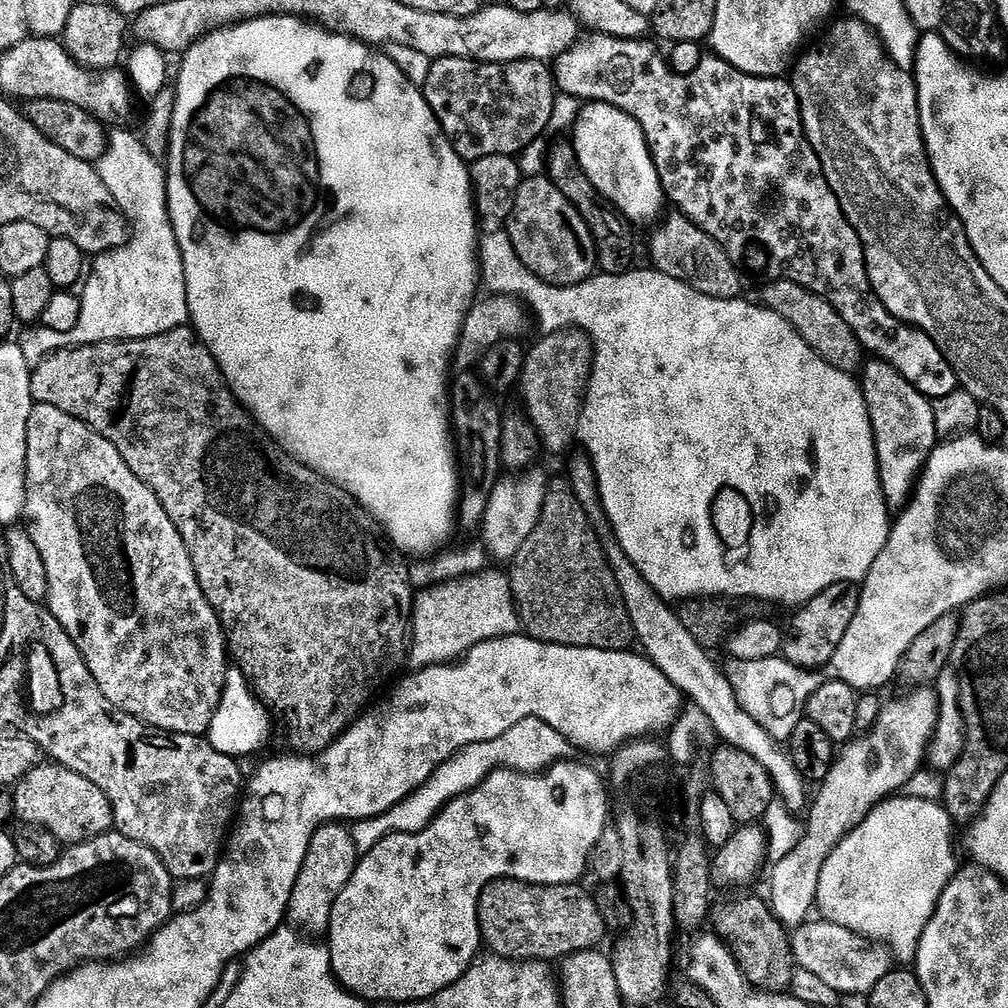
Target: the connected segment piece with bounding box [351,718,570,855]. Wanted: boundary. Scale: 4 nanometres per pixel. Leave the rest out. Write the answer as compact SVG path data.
M536 718L523 719L502 736L494 740L474 743L455 754L452 759L439 766L425 784L382 815L384 822L382 822L382 816L378 816L371 820L360 820L353 823L351 834L357 853L364 855L374 850L374 846L386 837L382 830L390 834L388 826L391 826L393 832L402 833L416 834L425 830L449 800L480 787L486 774L490 769L494 769L497 763L518 765L518 768L538 768L546 762L565 759L568 756L567 752L570 752L568 741L562 738L548 723Z

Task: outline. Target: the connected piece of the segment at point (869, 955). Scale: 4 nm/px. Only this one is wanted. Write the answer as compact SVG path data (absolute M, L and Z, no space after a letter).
M812 918L799 925L790 939L795 967L811 972L844 998L869 996L874 986L878 986L878 982L882 982L882 978L886 978L886 974L894 968L894 957L883 944L873 944L864 936L837 924L829 924L823 918Z

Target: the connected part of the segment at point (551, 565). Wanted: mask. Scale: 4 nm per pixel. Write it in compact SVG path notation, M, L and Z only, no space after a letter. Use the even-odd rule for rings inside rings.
M551 485L538 526L534 534L510 561L512 593L515 596L516 610L523 631L543 644L564 644L568 648L597 648L603 652L623 652L634 644L634 633L628 604L618 590L616 576L608 565L606 548L600 545L601 537L592 527L592 519L573 494L572 487Z

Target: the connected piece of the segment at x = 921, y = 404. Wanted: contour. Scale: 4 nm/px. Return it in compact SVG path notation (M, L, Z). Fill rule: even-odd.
M869 359L863 365L863 372L864 401L876 438L876 457L880 463L880 485L884 491L884 501L889 509L904 510L909 507L910 497L915 493L916 485L938 443L933 401L923 396L884 359Z

